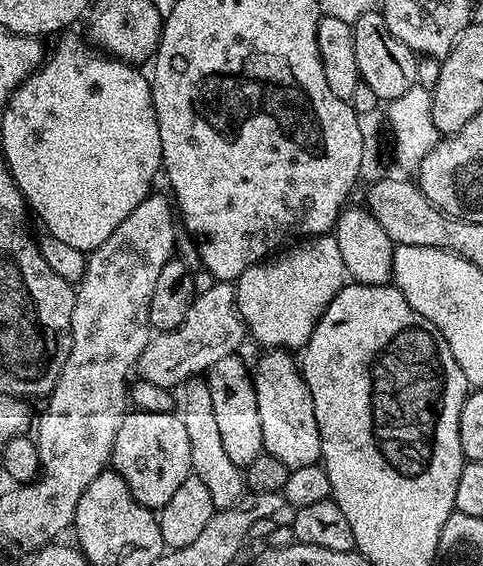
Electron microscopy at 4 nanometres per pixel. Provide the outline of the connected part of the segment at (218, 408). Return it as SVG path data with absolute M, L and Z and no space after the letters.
M236 353L223 357L207 371L207 381L211 388L211 405L215 408L215 420L219 436L223 439L223 449L231 464L247 467L255 456L263 453L263 420L259 420L259 400L255 400L253 375L250 367L245 367L243 359Z

